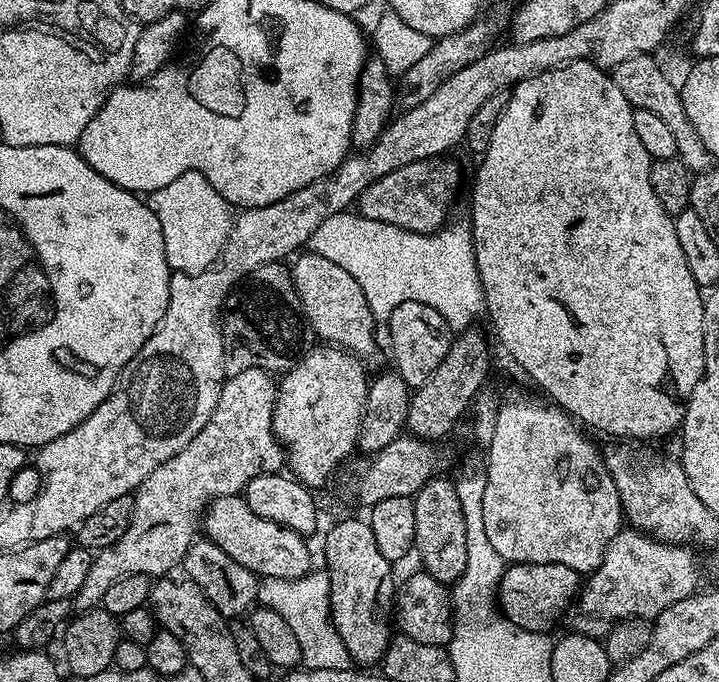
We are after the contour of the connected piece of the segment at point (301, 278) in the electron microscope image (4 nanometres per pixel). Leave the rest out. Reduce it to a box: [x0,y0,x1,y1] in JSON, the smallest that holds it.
[290,250,378,358]

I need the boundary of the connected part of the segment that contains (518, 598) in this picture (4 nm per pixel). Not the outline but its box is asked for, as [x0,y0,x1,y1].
[498,564,581,633]

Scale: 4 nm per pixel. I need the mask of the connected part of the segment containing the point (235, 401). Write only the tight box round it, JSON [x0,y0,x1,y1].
[74,368,282,609]

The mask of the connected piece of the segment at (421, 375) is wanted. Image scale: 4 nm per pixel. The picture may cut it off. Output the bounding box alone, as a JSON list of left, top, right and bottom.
[386,302,454,389]

